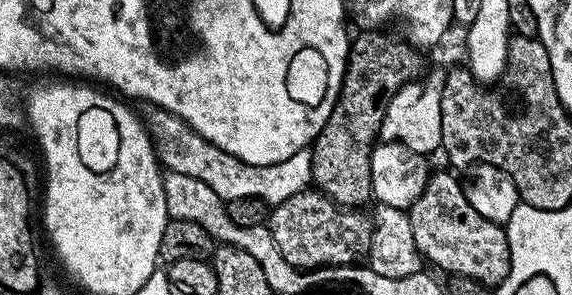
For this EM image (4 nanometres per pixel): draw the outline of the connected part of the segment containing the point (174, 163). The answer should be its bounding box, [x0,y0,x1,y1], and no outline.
[145,107,312,206]

